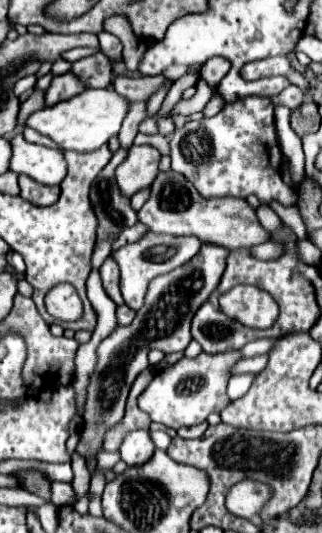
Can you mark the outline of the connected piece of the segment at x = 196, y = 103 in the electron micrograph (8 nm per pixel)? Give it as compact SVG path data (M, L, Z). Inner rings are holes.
M204 80L197 82L198 91L189 100L182 100L182 104L176 106L176 110L172 110L170 116L176 114L176 112L182 112L182 115L189 116L196 112L201 112L204 106L208 103L213 95L213 90Z

